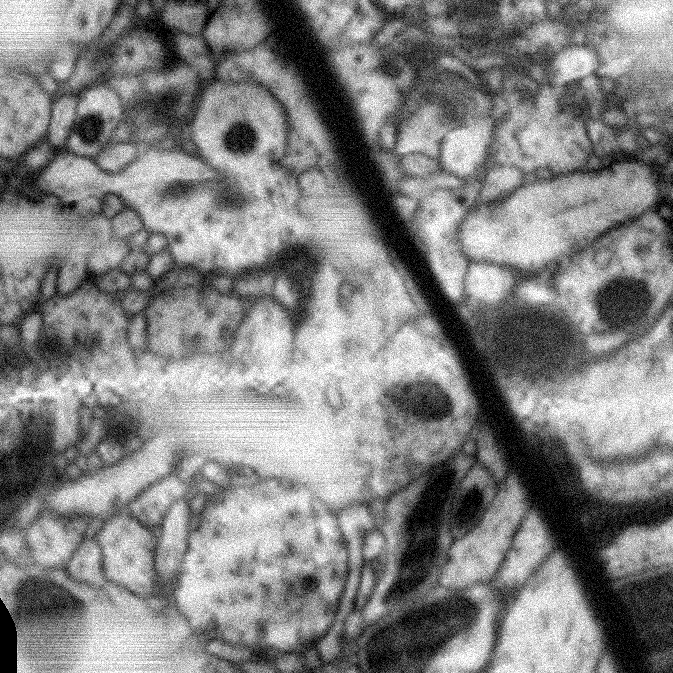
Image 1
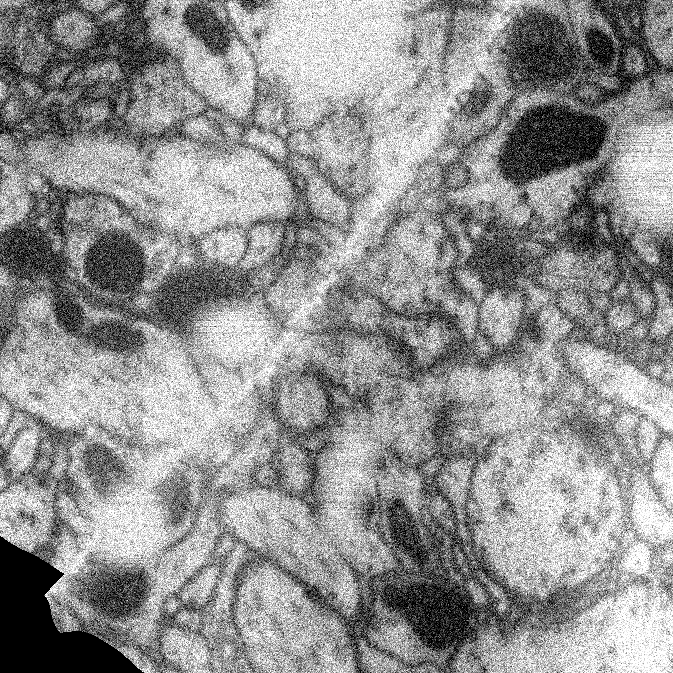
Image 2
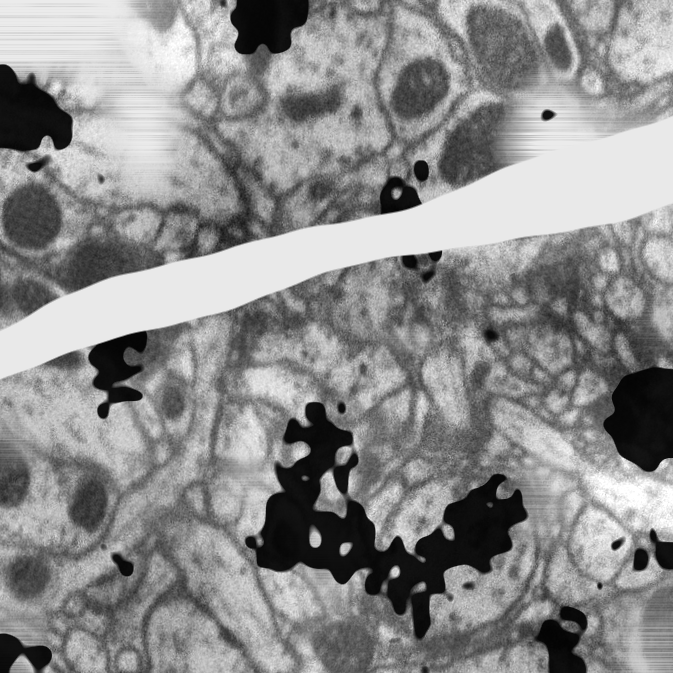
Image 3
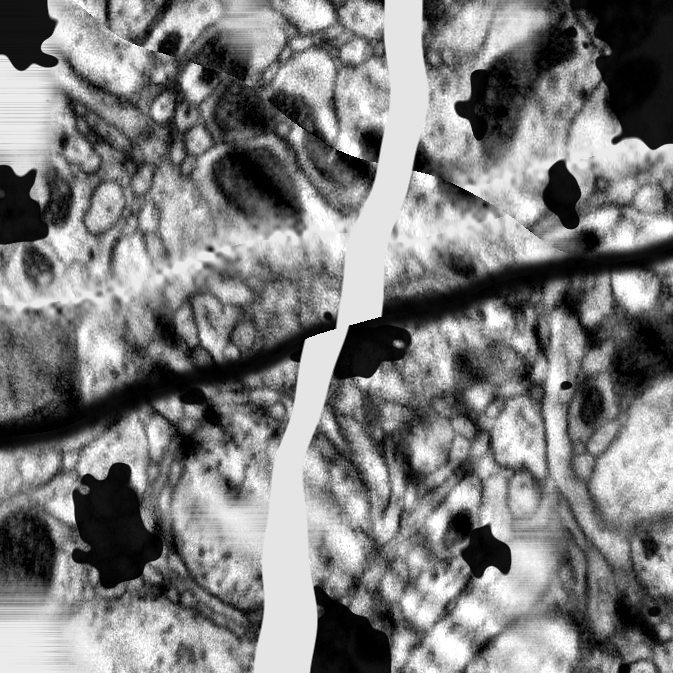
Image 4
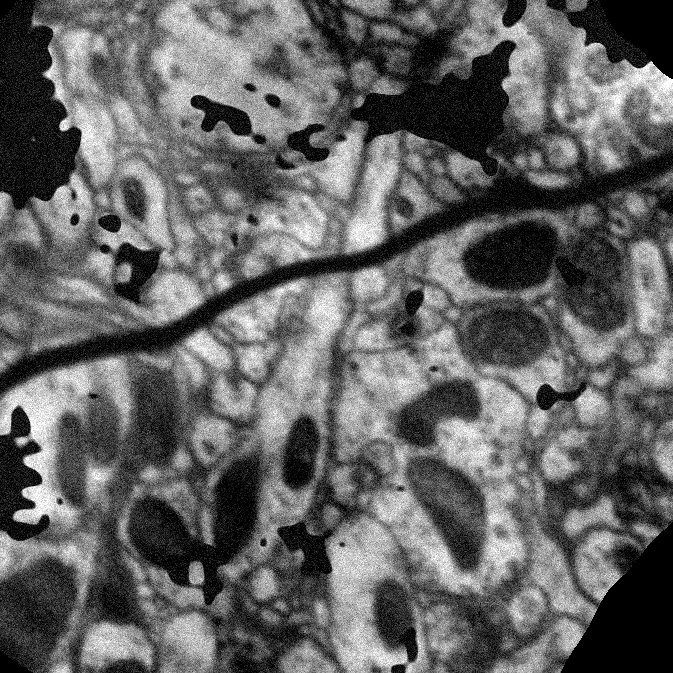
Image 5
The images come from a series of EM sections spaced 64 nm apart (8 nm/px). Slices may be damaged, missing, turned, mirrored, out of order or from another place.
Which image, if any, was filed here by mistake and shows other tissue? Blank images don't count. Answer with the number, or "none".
none

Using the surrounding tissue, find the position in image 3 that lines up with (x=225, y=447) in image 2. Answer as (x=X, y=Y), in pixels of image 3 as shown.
(x=155, y=456)

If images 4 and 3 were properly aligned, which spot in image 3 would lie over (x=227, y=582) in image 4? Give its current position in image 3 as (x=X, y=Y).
(x=455, y=619)

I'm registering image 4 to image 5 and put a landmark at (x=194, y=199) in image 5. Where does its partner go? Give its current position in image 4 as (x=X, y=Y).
(x=425, y=482)

